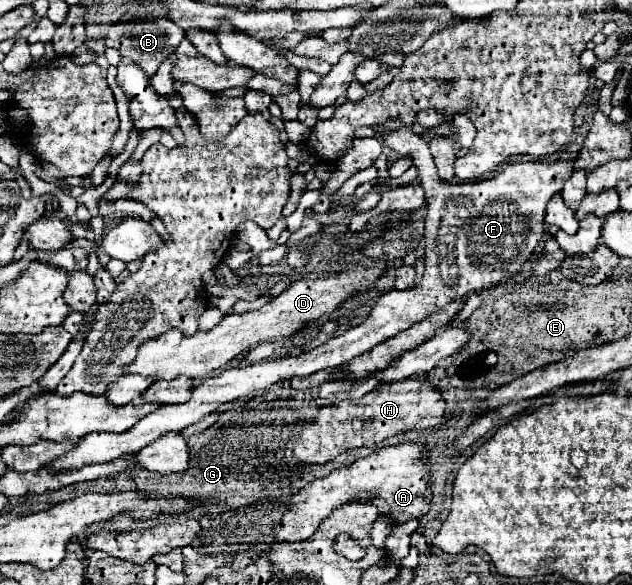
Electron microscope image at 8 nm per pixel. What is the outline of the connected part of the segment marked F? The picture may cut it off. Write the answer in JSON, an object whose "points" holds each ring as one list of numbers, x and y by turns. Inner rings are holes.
{"points":[[381,124,373,126,375,136,383,138,385,144,397,152,399,158,409,158,411,164,417,168,417,182,421,184,421,188,425,190,425,202,427,202,427,218,425,218,425,260,427,260,427,268,423,272,423,278,419,282,417,288,413,290,391,290,387,294,383,294,375,308,371,310,371,314,365,318,363,324,349,328,345,334,331,338,329,342,309,350,309,352,301,352,299,356,287,356,287,358,279,358,279,360,261,360,255,364,249,364,245,368,231,368,231,370,223,370,219,376,207,378,201,386,193,388,191,400,185,404,165,404,159,406,155,412,147,414,143,420,139,420,131,430,121,432,121,434,87,434,69,454,65,454,63,458,57,458,55,462,51,462,49,466,45,466,47,470,71,470,71,468,79,468,91,462,111,462,127,452,139,452,141,448,145,448,147,444,155,442,157,438,169,434,169,432,181,432,183,428,187,428,189,424,201,420,203,416,207,416,209,412,215,412,221,404,225,402,233,402,233,400,249,400,265,390,269,390,273,384,283,382,283,380,291,380,293,376,309,376,315,374,319,370,331,370,337,368,341,364,351,362,353,358,361,356,363,352,369,352,373,346,385,342,387,338,397,336,399,332,411,328,413,324,425,320,427,316,431,316,433,312,445,308,449,302,453,300,461,300,469,294,479,294,483,290,489,290,493,286,505,284,511,278,515,278,515,274,521,270,523,262,529,260,529,256,533,254,533,250,537,248,537,244,543,238,543,224,545,224,545,206,551,200,553,194,559,194,563,190,563,182,573,174,573,160,567,162,519,162,519,164,509,164,505,170,495,172,491,178,483,180,483,182,473,182,473,184,447,184,445,180,439,178,437,168,433,164,433,156,429,152,429,146,423,138,419,138,415,132,407,130,407,128,399,128,399,130,387,130]]}

